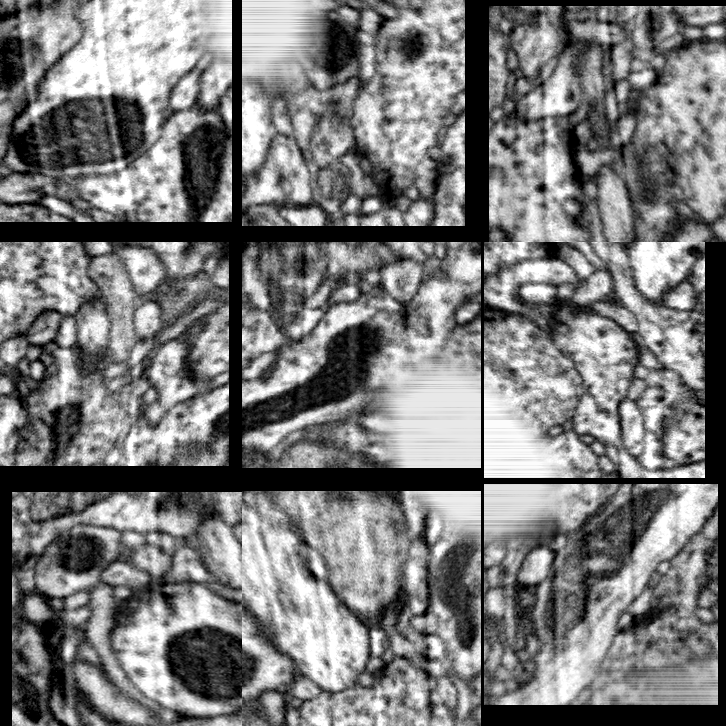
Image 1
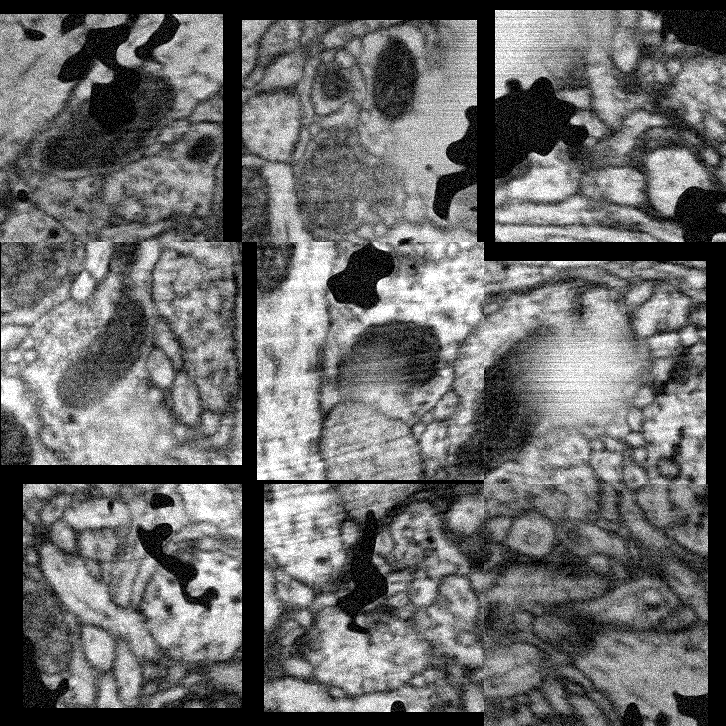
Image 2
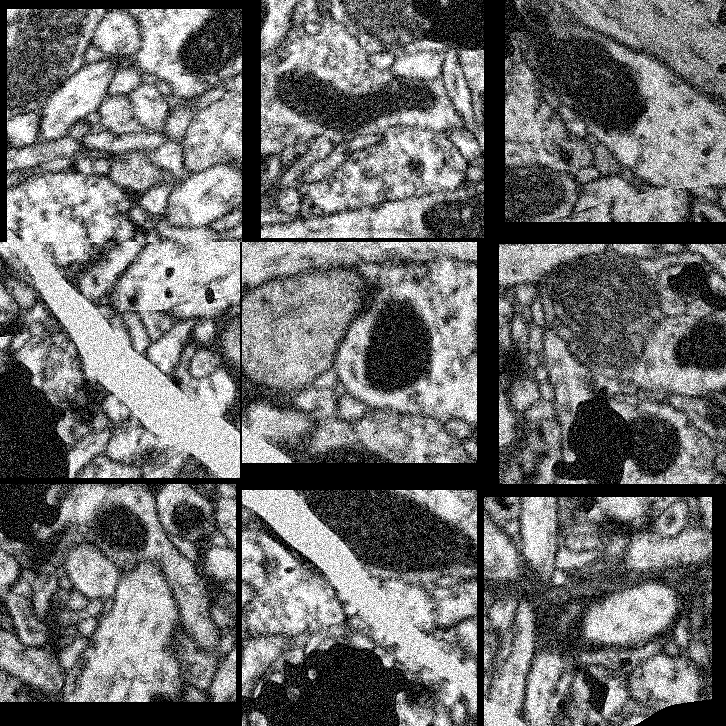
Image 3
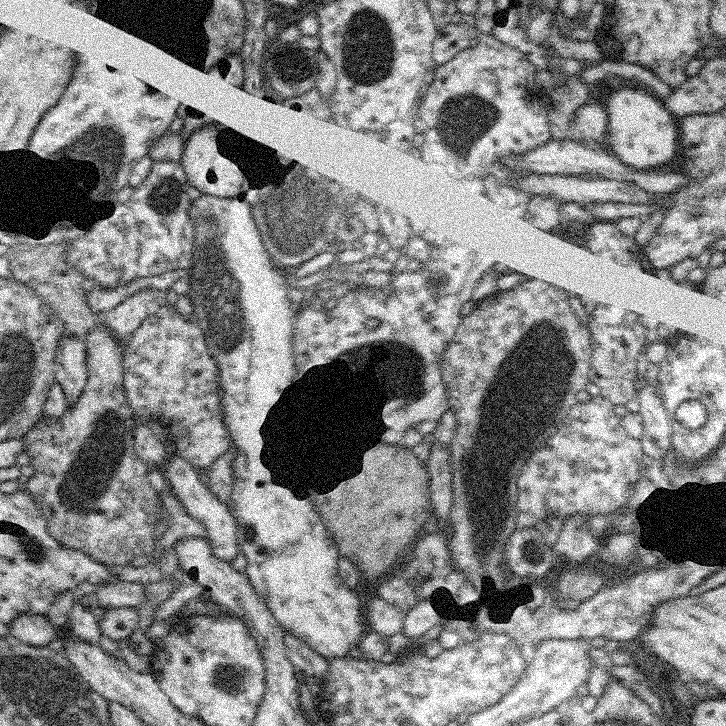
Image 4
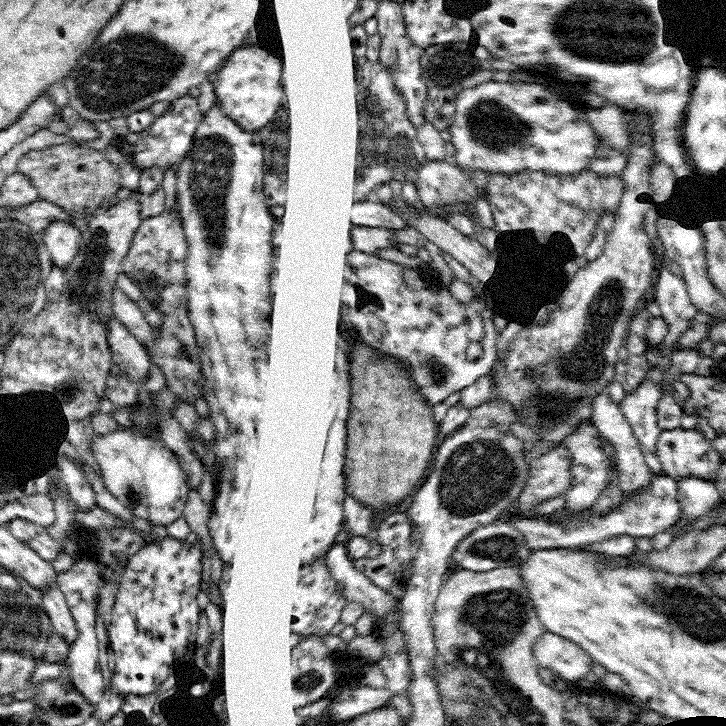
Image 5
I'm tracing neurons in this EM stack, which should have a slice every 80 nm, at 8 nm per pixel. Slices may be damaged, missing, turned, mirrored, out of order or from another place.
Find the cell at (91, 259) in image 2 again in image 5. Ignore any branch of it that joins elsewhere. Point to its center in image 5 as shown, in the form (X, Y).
(62, 240)

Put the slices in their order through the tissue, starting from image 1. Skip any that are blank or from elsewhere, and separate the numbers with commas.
1, 4, 2, 3, 5

